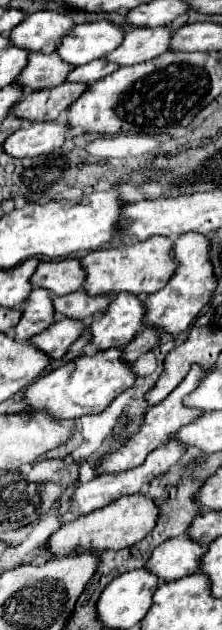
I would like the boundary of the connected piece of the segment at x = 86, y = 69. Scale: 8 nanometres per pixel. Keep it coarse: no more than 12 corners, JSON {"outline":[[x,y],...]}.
{"outline":[[94,60],[70,72],[68,82],[98,82],[120,66]]}

